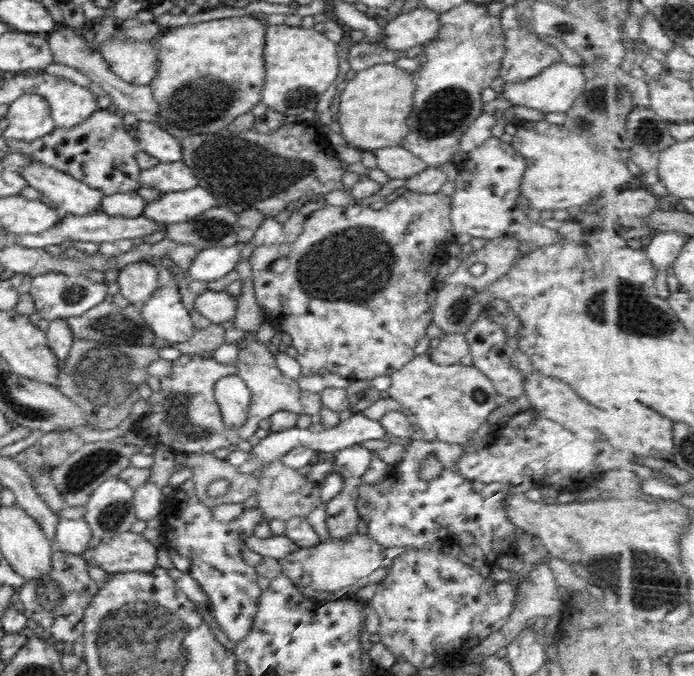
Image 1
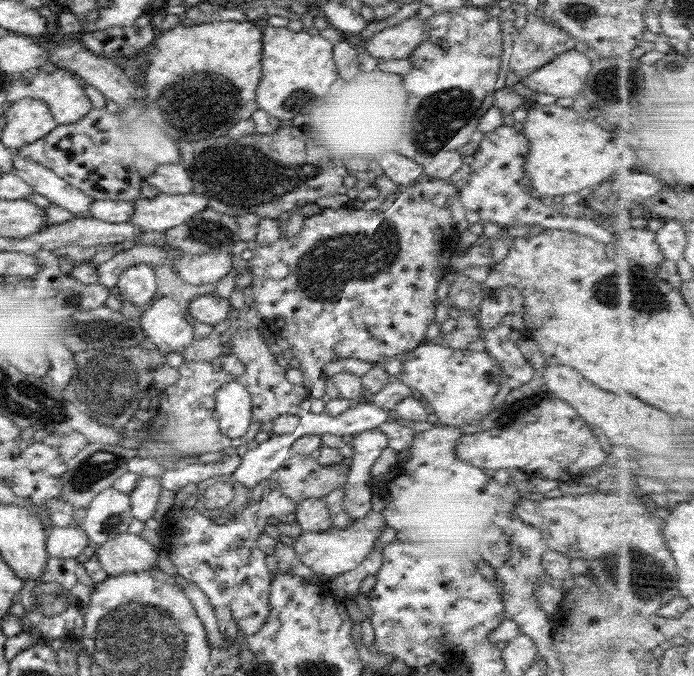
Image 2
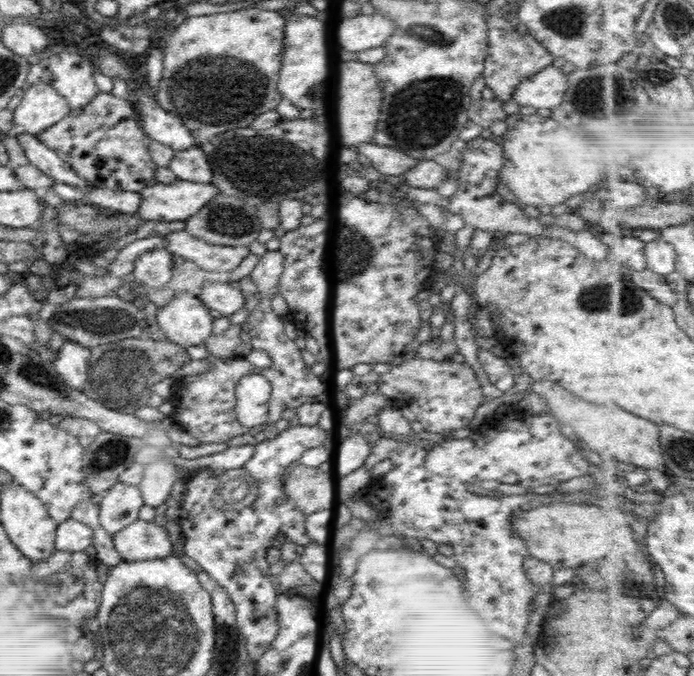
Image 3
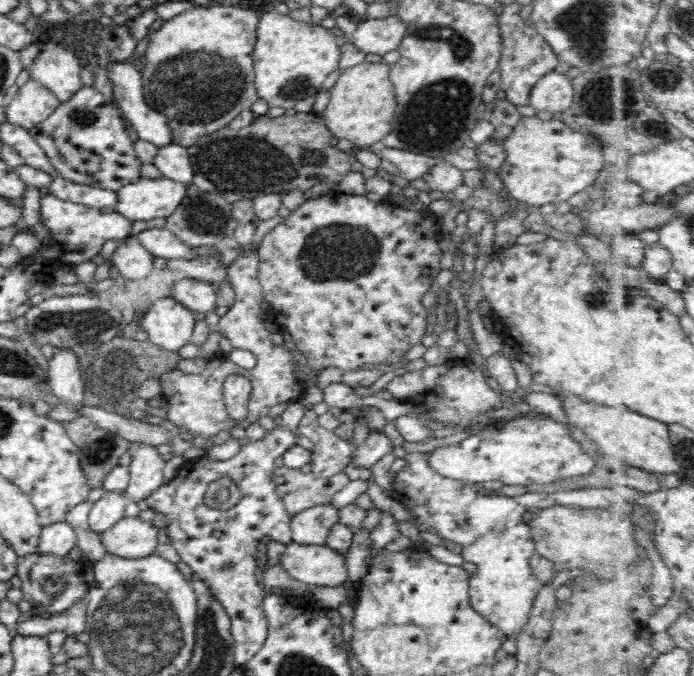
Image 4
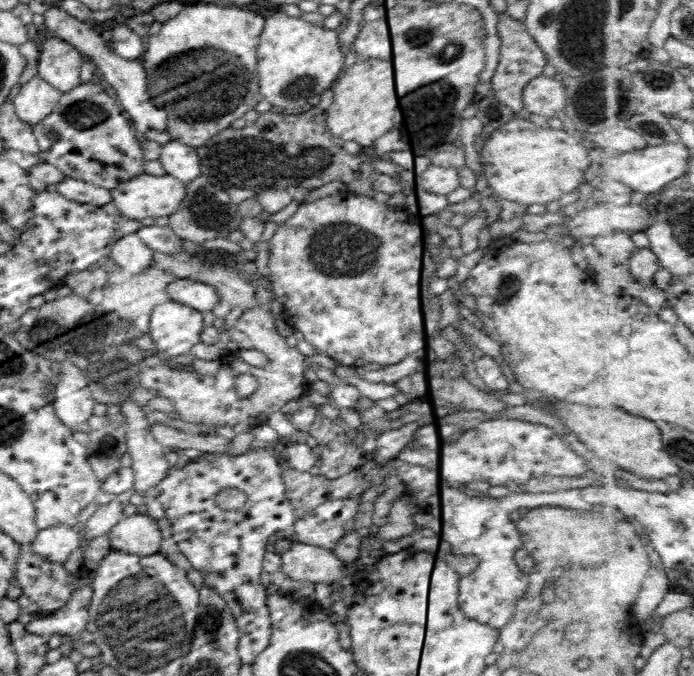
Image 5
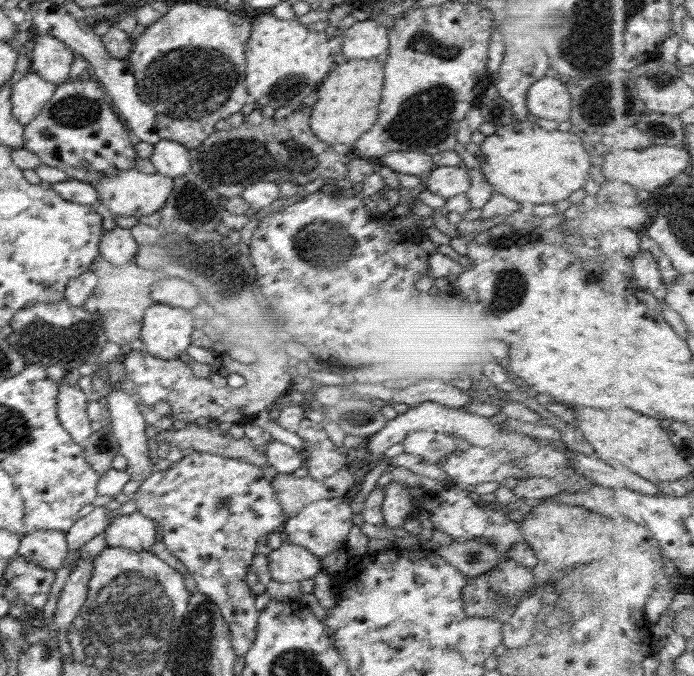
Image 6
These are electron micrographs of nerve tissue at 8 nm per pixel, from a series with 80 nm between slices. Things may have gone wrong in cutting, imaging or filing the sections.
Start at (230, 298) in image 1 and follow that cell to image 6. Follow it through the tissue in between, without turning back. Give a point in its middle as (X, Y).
(177, 292)

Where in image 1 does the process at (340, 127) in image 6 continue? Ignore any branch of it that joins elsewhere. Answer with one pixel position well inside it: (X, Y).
(373, 112)

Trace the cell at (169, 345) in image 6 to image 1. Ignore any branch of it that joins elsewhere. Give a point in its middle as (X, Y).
(168, 320)

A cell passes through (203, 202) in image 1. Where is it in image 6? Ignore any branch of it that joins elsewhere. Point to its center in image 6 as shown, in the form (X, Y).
(135, 194)

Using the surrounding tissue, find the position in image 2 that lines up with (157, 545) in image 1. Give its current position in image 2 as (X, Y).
(159, 550)

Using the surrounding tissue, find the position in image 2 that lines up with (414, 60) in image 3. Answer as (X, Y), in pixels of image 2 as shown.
(430, 72)

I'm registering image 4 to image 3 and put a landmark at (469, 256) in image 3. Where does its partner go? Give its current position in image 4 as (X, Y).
(475, 256)

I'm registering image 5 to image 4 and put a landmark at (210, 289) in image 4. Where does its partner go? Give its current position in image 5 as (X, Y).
(220, 289)

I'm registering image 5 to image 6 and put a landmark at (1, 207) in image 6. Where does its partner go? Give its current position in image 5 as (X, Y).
(4, 207)

